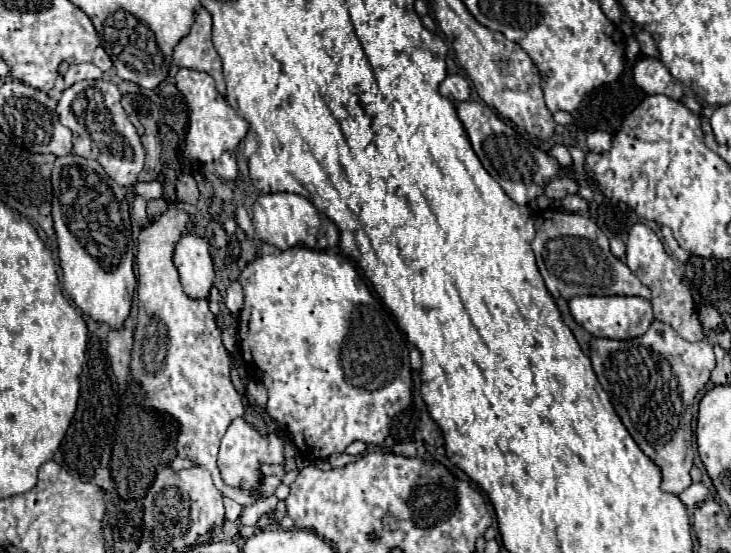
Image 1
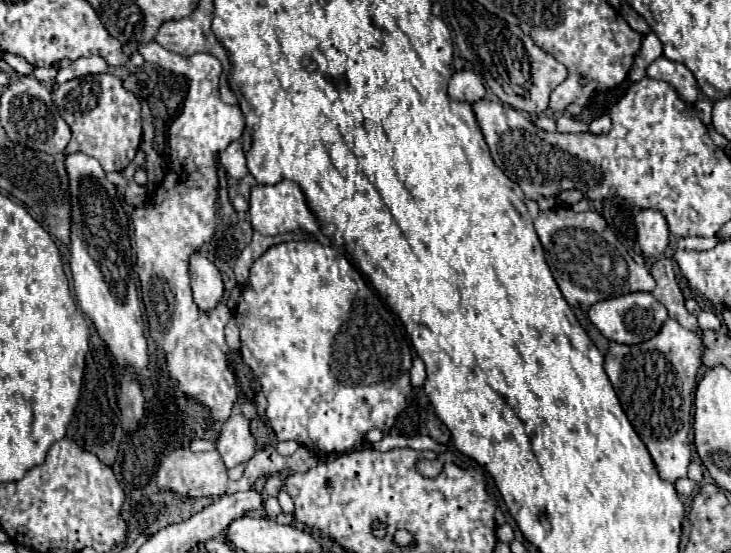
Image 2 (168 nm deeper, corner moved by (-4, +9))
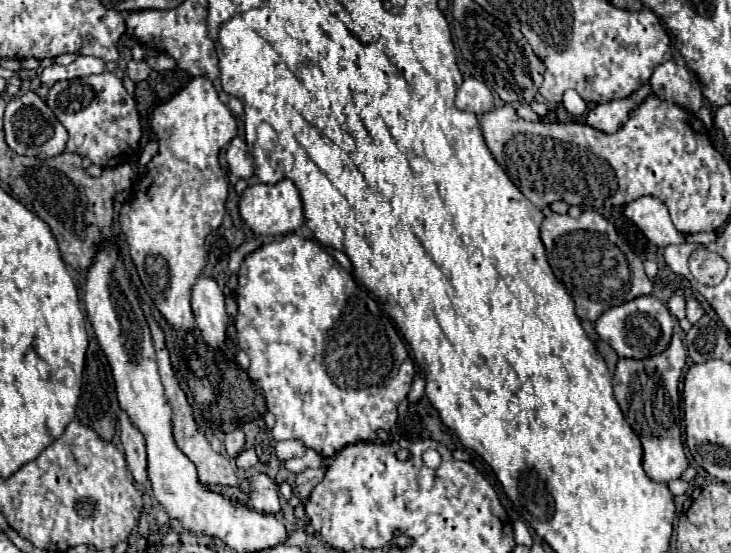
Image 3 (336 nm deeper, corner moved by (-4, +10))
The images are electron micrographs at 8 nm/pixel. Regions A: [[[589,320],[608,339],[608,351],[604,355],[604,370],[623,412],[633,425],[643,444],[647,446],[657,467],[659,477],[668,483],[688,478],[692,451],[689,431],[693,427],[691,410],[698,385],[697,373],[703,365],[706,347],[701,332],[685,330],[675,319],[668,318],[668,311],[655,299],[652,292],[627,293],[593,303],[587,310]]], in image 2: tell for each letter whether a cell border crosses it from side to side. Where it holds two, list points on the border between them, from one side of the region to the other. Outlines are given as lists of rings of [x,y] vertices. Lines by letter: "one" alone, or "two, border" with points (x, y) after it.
A: two, border (668, 318), (652, 336), (645, 340), (636, 343), (623, 343), (614, 340), (608, 342)

